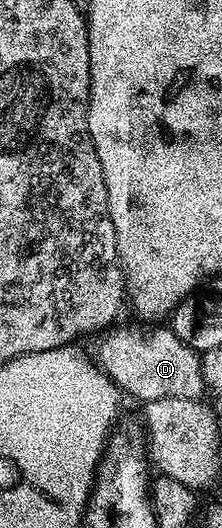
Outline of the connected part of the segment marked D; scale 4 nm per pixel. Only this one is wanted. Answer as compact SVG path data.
M153 327L150 333L145 329L117 328L110 328L100 338L101 346L95 352L95 360L101 370L121 388L122 394L129 396L130 393L138 397L141 403L159 399L196 401L206 396L201 354L180 341L172 328Z

